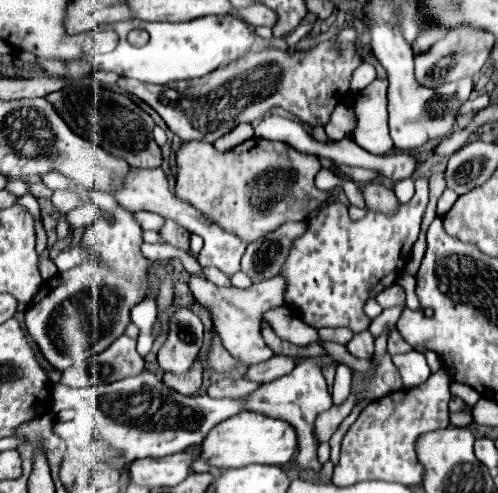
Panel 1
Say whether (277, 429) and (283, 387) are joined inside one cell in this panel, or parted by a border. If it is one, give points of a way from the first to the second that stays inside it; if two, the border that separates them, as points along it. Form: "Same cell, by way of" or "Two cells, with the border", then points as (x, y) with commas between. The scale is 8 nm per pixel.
Two cells, with the border (247, 411), (259, 412), (272, 418), (288, 421), (296, 429), (299, 449), (294, 460)

